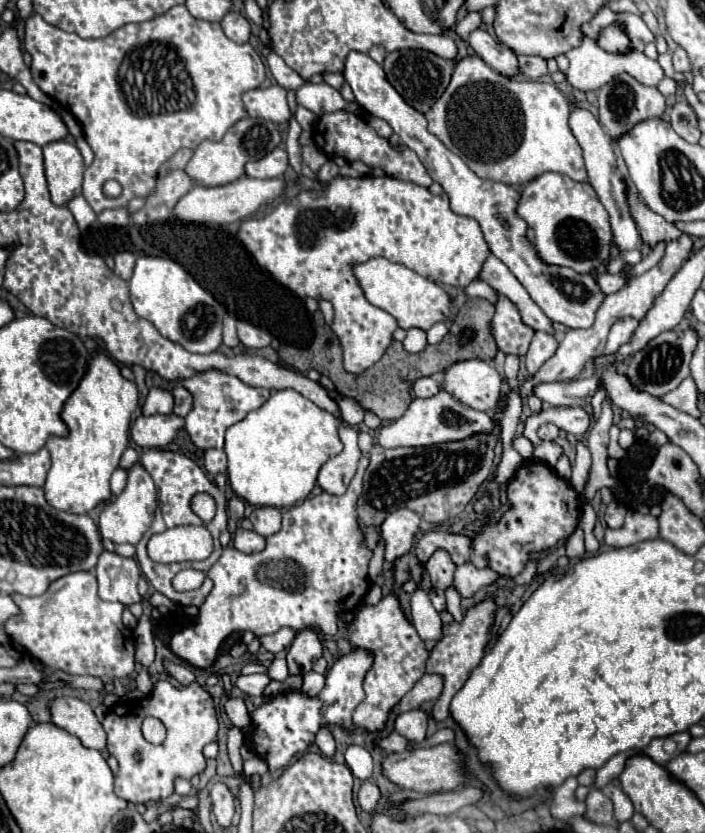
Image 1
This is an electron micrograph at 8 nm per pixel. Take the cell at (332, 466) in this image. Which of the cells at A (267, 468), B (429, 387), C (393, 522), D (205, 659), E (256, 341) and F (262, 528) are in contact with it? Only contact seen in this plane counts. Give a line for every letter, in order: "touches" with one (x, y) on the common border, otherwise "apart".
A: touches (331, 457)
B: apart
C: apart
D: touches (348, 484)
E: apart
F: apart

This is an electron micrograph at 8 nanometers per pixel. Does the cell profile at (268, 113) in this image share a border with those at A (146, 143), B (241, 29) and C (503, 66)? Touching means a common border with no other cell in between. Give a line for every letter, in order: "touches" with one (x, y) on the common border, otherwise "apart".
A: touches (243, 101)
B: apart
C: apart

